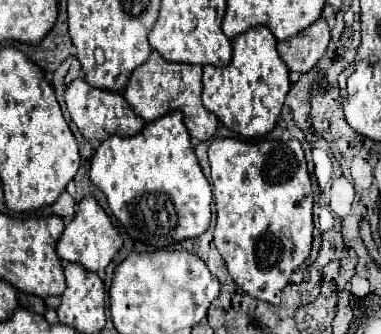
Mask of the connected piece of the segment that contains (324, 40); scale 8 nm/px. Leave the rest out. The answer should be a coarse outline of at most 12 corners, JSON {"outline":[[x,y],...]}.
{"outline":[[324,18],[278,42],[292,72],[308,72],[326,52],[330,28]]}

